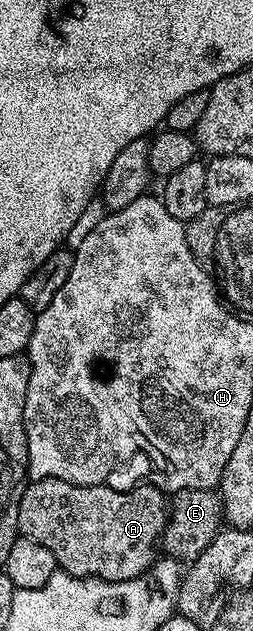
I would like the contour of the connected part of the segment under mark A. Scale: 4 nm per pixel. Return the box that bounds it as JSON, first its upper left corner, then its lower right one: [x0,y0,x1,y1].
[18,477,168,581]

